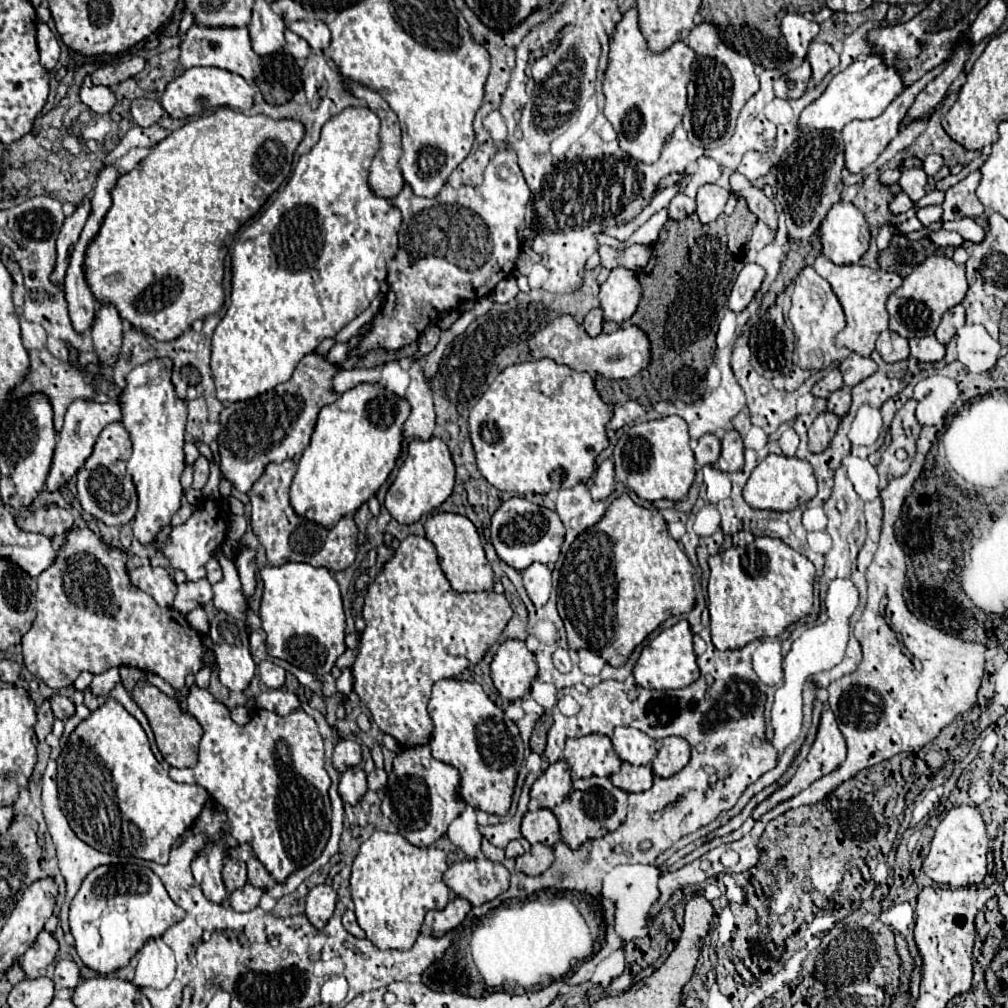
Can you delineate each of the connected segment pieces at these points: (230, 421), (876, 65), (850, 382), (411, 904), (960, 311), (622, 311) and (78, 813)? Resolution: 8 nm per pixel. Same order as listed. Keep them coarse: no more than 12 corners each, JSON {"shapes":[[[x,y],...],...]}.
{"shapes":[[[307,353],[291,379],[219,415],[221,475],[241,493],[305,451],[339,371]],[[867,55],[801,113],[803,133],[879,117],[903,93],[897,65]],[[851,353],[841,361],[845,385],[855,387],[877,371],[871,357]],[[375,831],[351,869],[375,947],[411,949],[449,903],[437,847]],[[961,305],[943,315],[935,333],[941,345],[947,345],[959,327],[965,325]],[[615,267],[599,291],[605,321],[635,313],[641,285],[635,271]],[[109,699],[57,763],[75,835],[165,865],[207,791]]]}

